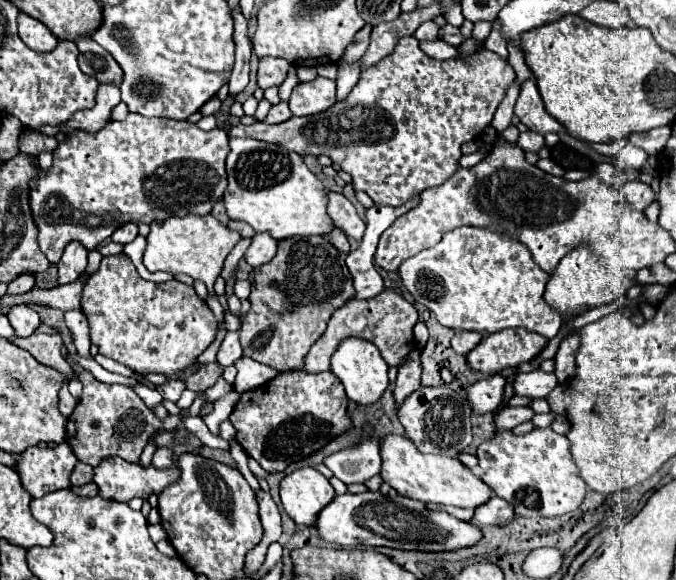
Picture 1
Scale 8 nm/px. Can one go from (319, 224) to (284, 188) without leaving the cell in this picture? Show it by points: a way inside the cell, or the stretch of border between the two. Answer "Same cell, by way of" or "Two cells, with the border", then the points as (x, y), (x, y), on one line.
Same cell, by way of (300, 209)

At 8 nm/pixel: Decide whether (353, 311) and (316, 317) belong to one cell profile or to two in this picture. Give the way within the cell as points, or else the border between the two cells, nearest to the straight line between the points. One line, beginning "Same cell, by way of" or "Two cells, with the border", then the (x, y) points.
Two cells, with the border (299, 370), (303, 366), (304, 356), (306, 356), (307, 351), (326, 331), (332, 314), (338, 308), (345, 306), (348, 300), (353, 299)

